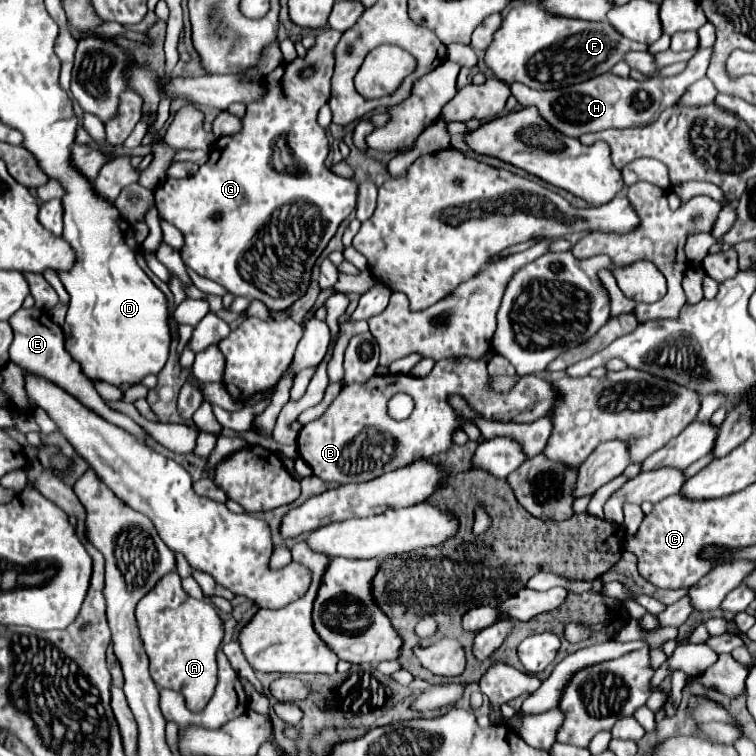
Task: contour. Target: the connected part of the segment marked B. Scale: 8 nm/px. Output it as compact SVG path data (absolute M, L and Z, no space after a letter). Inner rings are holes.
M491 347L485 359L451 357L438 361L427 377L413 375L375 375L367 385L351 385L339 393L325 415L313 423L303 425L297 437L299 455L313 469L313 475L323 481L357 483L369 481L393 469L399 469L417 457L435 457L451 447L451 435L459 429L459 415L447 403L449 393L463 395L475 411L493 421L531 423L549 415L559 403L557 389L535 375L523 377L511 391L495 393L487 387L487 361L495 355ZM395 393L409 393L415 397L415 409L409 419L395 421L387 415L387 401Z

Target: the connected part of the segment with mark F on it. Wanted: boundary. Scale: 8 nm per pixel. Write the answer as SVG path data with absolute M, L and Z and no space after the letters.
M523 3L513 7L491 49L485 53L487 67L505 83L525 83L531 89L561 89L563 85L583 83L591 77L611 71L629 51L645 51L647 45L623 37L611 23L591 23L547 13L539 3Z

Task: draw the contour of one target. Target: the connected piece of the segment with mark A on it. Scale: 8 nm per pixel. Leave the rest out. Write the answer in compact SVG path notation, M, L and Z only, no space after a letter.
M177 573L163 577L159 585L135 609L139 631L149 655L149 671L157 687L177 691L185 697L189 711L201 711L217 685L217 663L215 655L223 641L223 621L217 615L215 607L205 599L189 597Z

